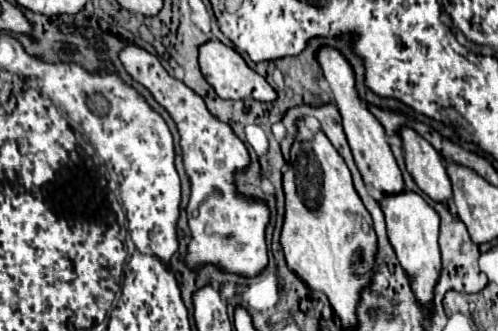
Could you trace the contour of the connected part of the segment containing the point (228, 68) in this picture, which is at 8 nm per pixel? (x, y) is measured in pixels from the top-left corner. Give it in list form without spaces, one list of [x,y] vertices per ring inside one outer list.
[[[212,38],[204,44],[200,44],[198,52],[200,52],[198,62],[200,62],[202,76],[214,88],[218,98],[224,98],[224,100],[252,98],[252,100],[260,100],[260,102],[272,102],[276,98],[276,92],[272,90],[272,86],[258,72],[254,72],[234,48],[228,48],[220,40]]]

